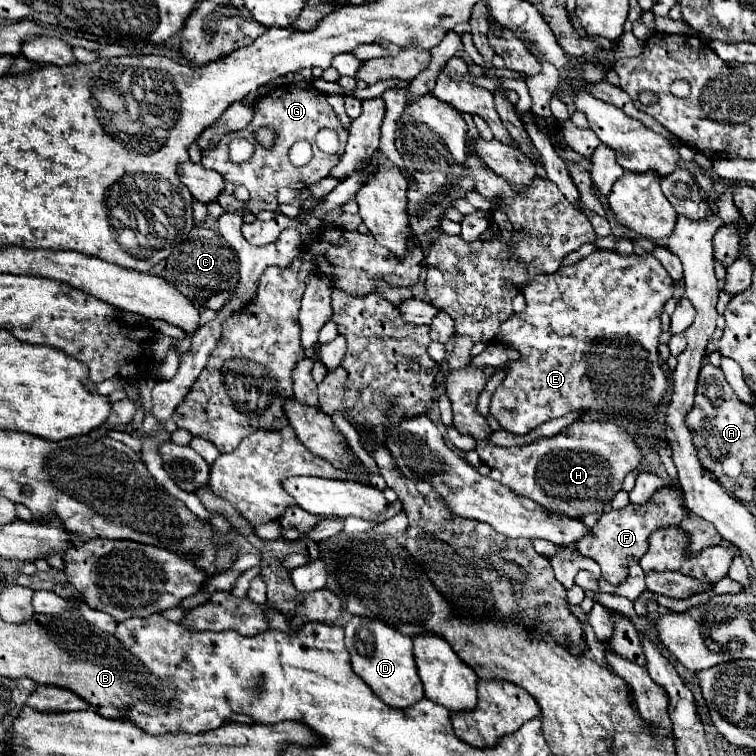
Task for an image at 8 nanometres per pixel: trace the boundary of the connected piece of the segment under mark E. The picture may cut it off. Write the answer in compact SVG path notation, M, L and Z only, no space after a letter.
M594 249L588 257L584 257L582 261L578 261L572 267L560 267L556 273L552 275L536 275L534 279L530 279L530 283L526 283L526 287L522 287L522 295L526 297L526 309L522 313L514 313L510 319L506 319L500 327L500 333L496 337L496 341L502 341L504 345L520 351L522 355L526 355L526 359L518 359L512 361L506 367L506 379L502 381L502 385L496 389L496 393L492 395L492 415L496 417L496 421L500 423L500 427L508 433L516 433L516 435L526 435L532 429L536 429L538 425L568 415L572 411L578 409L586 409L586 411L604 411L606 415L614 415L618 419L618 423L644 423L650 415L654 415L654 411L660 407L662 397L668 391L668 377L664 371L664 365L660 361L658 355L658 343L660 343L660 333L662 333L662 325L660 325L660 313L664 311L664 303L674 295L674 281L670 279L670 275L666 273L666 269L660 265L660 261L652 255L652 253L644 253L644 255L622 255L618 251L602 251L602 249Z

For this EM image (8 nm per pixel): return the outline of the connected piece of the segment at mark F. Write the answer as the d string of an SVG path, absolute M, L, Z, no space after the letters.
M662 487L658 489L644 505L634 505L630 503L628 507L620 509L620 511L610 511L604 513L598 523L592 527L590 535L586 539L580 539L574 549L580 551L580 555L594 559L600 569L602 569L602 577L614 585L620 585L626 581L628 577L628 563L630 559L640 559L646 551L648 551L648 537L652 535L652 531L656 529L664 529L676 525L680 527L684 533L688 533L688 545L684 549L684 555L698 555L700 551L704 551L706 547L714 547L720 545L722 537L718 535L718 531L714 529L712 523L696 517L694 513L690 513L684 505L682 505L682 493L674 487Z

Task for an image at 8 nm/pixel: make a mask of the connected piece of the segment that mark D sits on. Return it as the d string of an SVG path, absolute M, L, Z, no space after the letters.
M352 617L344 629L346 629L346 649L350 651L354 673L362 677L364 683L386 705L394 709L406 709L424 697L424 689L414 663L410 637L404 637L392 627L386 627L386 623L372 619L358 621L358 617Z

